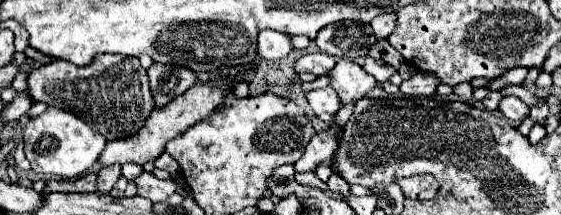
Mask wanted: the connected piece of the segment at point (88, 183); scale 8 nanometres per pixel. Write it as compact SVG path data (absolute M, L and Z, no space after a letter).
M89 173L75 181L57 181L51 179L45 183L45 193L63 191L63 193L95 193L97 191L97 175Z

